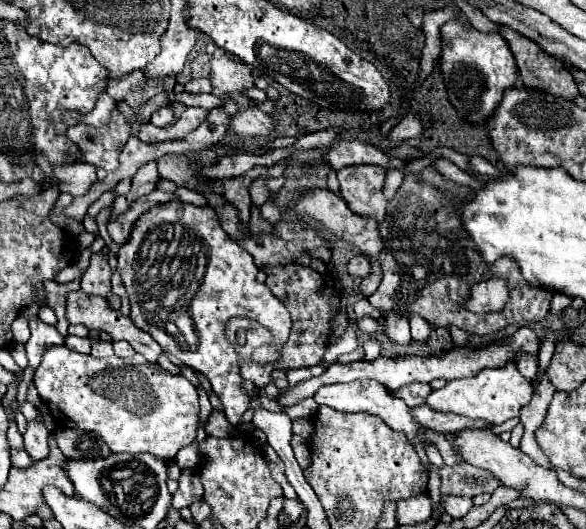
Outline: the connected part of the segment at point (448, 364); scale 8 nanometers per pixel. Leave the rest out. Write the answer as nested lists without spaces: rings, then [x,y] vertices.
[[[521,327],[517,333],[513,333],[511,341],[505,343],[505,345],[489,345],[489,347],[483,347],[483,349],[475,349],[475,351],[467,351],[467,349],[457,349],[457,351],[449,351],[445,355],[439,355],[439,357],[419,357],[419,355],[407,355],[407,357],[399,357],[399,359],[389,359],[389,357],[377,357],[373,363],[365,363],[365,361],[359,361],[359,363],[347,363],[347,365],[341,365],[341,363],[333,363],[333,365],[327,365],[325,373],[319,375],[319,377],[311,377],[311,379],[305,379],[297,385],[289,385],[289,389],[279,389],[281,395],[277,395],[277,403],[279,407],[287,409],[307,397],[313,397],[315,391],[323,385],[331,385],[331,383],[347,383],[347,381],[355,381],[355,379],[375,379],[379,381],[381,385],[385,385],[389,391],[393,389],[399,389],[411,381],[419,381],[419,383],[429,383],[433,379],[457,379],[457,377],[467,377],[467,375],[477,375],[481,369],[485,367],[501,367],[505,365],[509,359],[517,359],[517,353],[519,351],[525,351],[525,353],[539,353],[539,337],[535,335],[535,331],[531,327]]]

